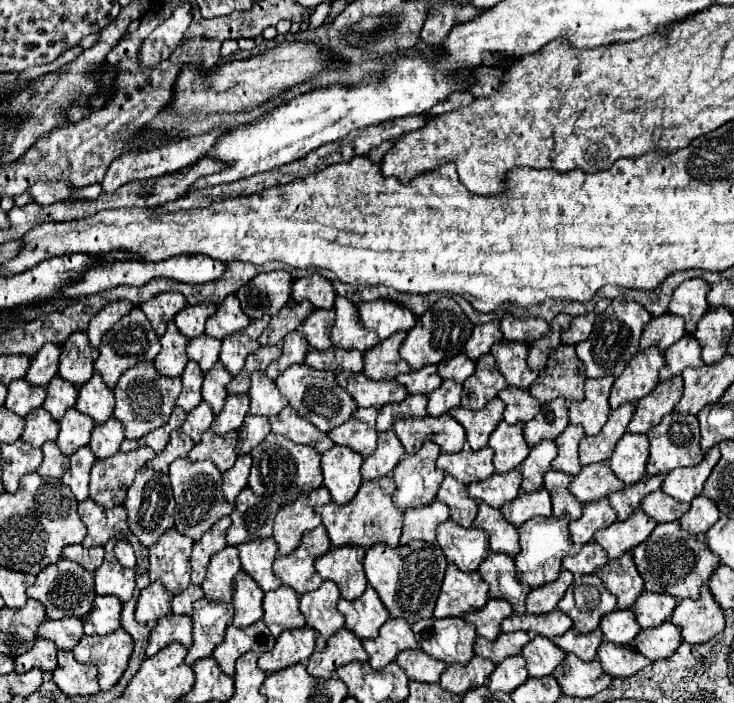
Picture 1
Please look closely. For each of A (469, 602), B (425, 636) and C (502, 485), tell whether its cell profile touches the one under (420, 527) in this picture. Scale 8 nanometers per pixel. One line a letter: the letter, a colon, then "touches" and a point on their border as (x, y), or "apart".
A: apart
B: apart
C: apart

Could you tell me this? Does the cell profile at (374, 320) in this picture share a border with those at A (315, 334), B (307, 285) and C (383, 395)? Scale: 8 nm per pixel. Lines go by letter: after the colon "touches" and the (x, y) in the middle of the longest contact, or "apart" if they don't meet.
A: apart
B: apart
C: apart

